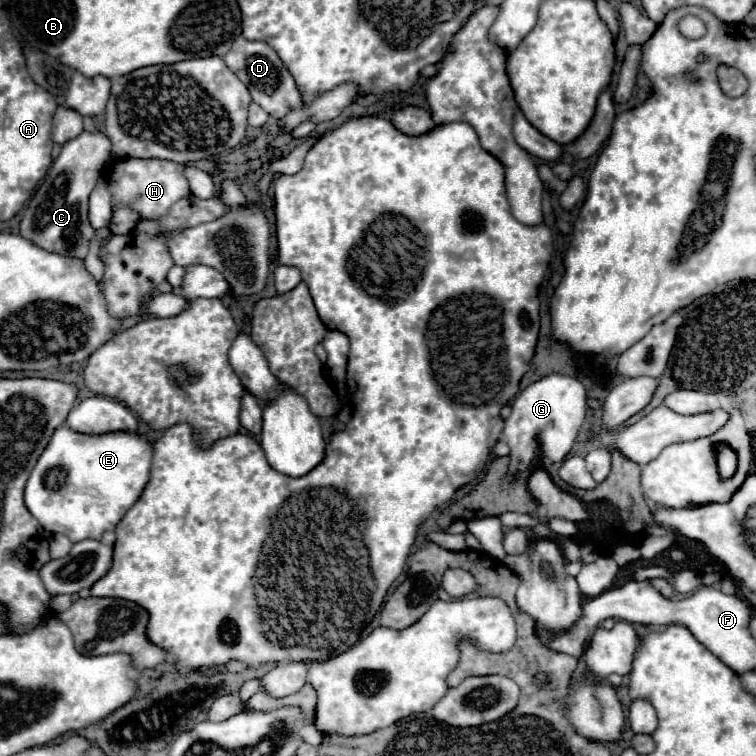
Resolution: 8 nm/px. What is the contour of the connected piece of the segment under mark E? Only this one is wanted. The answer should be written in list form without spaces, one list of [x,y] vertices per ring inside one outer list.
[[[59,426],[27,480],[25,506],[49,532],[55,534],[61,532],[69,536],[71,542],[81,542],[87,538],[99,540],[105,530],[115,530],[125,512],[141,496],[141,490],[149,480],[151,458],[153,458],[153,442],[147,436],[141,436],[139,432],[81,434],[67,426]]]

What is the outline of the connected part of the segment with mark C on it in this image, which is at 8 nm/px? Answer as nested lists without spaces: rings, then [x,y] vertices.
[[[83,130],[79,136],[63,144],[59,156],[53,160],[45,180],[33,194],[25,208],[19,234],[33,240],[37,246],[49,252],[61,252],[75,258],[85,258],[89,250],[89,240],[93,238],[93,228],[87,218],[89,194],[97,184],[105,158],[111,156],[109,138],[103,132]]]

